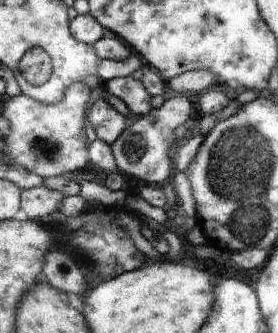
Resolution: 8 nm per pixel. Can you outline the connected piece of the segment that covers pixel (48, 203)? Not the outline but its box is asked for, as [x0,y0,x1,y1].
[20,185,64,221]

